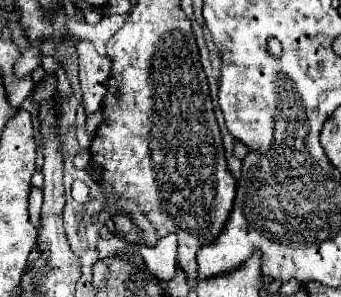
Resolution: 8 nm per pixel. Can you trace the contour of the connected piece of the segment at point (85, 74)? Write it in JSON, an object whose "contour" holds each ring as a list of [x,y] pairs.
{"contour":[[[89,41],[77,43],[79,55],[79,81],[83,91],[83,103],[87,113],[95,113],[101,109],[101,101],[107,93],[107,77],[111,69],[111,61],[107,57],[97,55],[95,47]]]}

